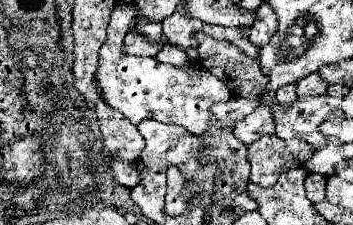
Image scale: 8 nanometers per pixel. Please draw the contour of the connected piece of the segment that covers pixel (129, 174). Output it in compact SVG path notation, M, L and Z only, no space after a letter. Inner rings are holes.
M114 162L112 172L114 172L114 180L126 188L134 188L140 182L140 174L138 174L136 166L126 166L122 162Z

